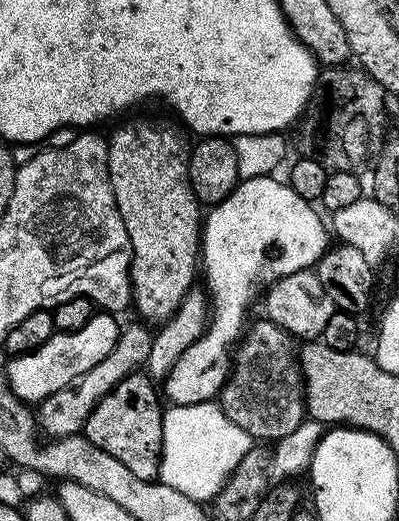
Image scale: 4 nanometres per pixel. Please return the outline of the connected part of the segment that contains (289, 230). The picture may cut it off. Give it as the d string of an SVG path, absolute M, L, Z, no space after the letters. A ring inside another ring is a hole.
M263 175L237 183L230 197L209 211L202 223L202 275L208 278L206 289L210 296L208 326L162 381L167 402L178 407L206 403L219 396L256 290L284 275L315 268L330 247L330 231L325 220L320 220L321 212L276 177Z

